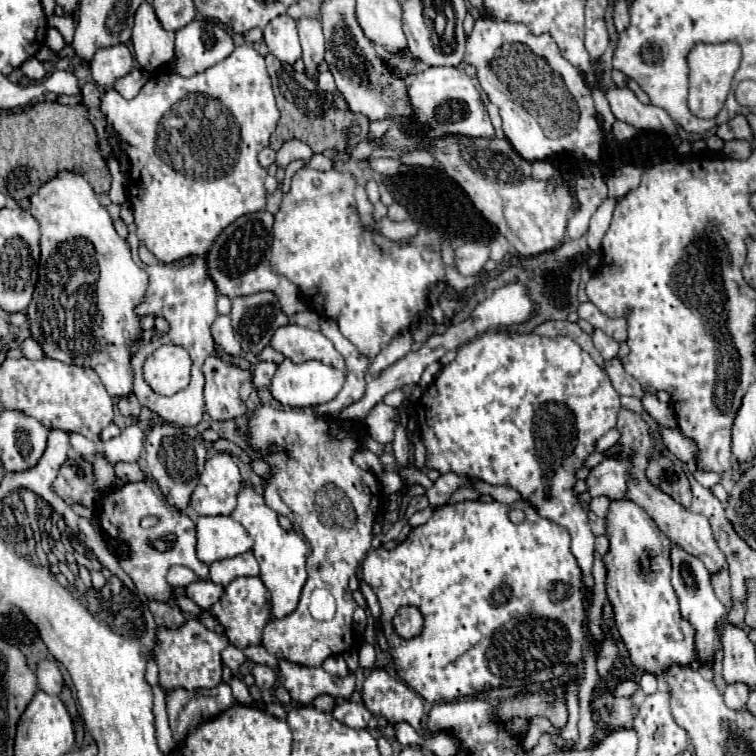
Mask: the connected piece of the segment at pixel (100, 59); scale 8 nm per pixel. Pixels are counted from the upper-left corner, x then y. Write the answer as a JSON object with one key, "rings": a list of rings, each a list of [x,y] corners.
{"rings":[[[118,44],[112,48],[102,48],[90,62],[92,76],[96,84],[110,88],[118,78],[130,74],[134,70],[134,58],[128,50],[128,46]]]}

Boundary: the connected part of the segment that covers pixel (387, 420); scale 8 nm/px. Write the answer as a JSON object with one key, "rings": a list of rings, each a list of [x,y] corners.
{"rings":[[[380,402],[378,406],[374,406],[370,410],[370,414],[366,416],[366,430],[370,432],[370,436],[380,442],[380,444],[388,444],[394,440],[394,430],[396,430],[396,408],[386,406],[384,402]]]}

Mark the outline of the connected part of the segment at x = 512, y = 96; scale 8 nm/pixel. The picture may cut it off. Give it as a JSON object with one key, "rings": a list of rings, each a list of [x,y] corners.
{"rings":[[[478,18],[466,42],[464,62],[476,68],[482,90],[500,110],[506,140],[524,160],[548,160],[570,152],[576,160],[600,162],[604,132],[582,72],[570,66],[568,60],[560,60],[560,72],[556,72],[538,52],[560,54],[554,40],[546,34],[534,36],[522,24]]]}

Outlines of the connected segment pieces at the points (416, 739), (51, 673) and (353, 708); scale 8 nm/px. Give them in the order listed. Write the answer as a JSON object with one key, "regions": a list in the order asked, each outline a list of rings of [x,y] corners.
{"regions":[[[[398,724],[396,726],[396,738],[402,746],[420,746],[420,736],[416,734],[416,730],[410,724]]],[[[50,660],[38,662],[36,676],[38,676],[40,690],[44,690],[46,694],[52,694],[52,696],[60,696],[62,686],[64,686],[64,678],[62,678],[56,662],[50,662]]],[[[350,700],[338,702],[332,716],[338,722],[342,722],[342,724],[346,724],[350,728],[366,728],[368,720],[370,720],[370,712],[366,710],[366,706],[364,704],[354,704]]]]}

